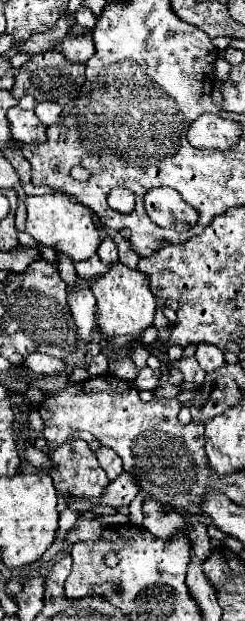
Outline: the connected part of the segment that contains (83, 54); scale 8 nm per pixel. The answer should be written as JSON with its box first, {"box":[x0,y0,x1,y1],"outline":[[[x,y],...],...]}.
{"box":[61,34,95,62],"outline":[[[67,34],[61,42],[61,52],[71,62],[87,62],[95,54],[95,46],[91,40],[91,34],[87,36],[73,36]]]}

